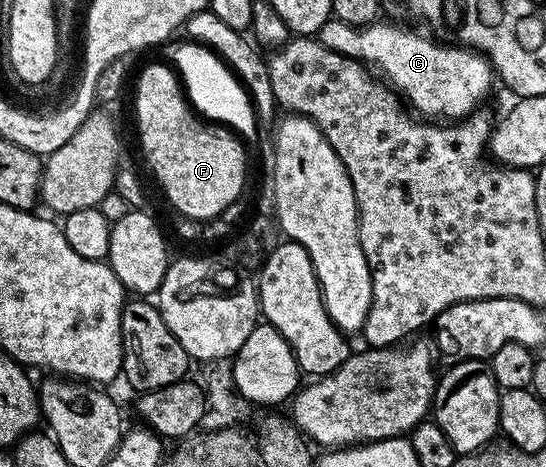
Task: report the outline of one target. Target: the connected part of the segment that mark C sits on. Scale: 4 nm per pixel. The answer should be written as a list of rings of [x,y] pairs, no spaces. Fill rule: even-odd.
[[[329,20],[322,24],[318,41],[326,48],[371,68],[425,119],[459,120],[467,118],[473,110],[481,109],[483,102],[480,101],[491,92],[494,83],[494,71],[487,58],[467,46],[445,44],[416,30],[419,29],[392,20],[377,20],[369,26],[351,26]]]

